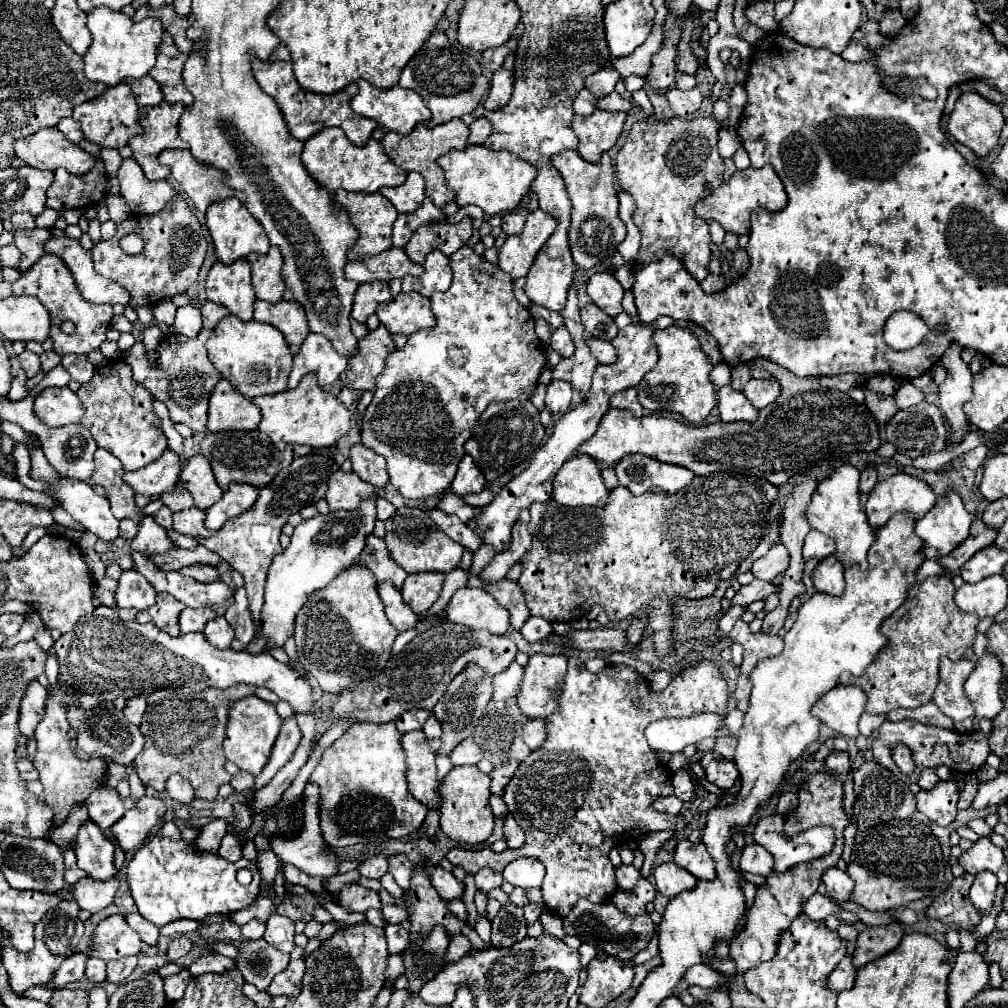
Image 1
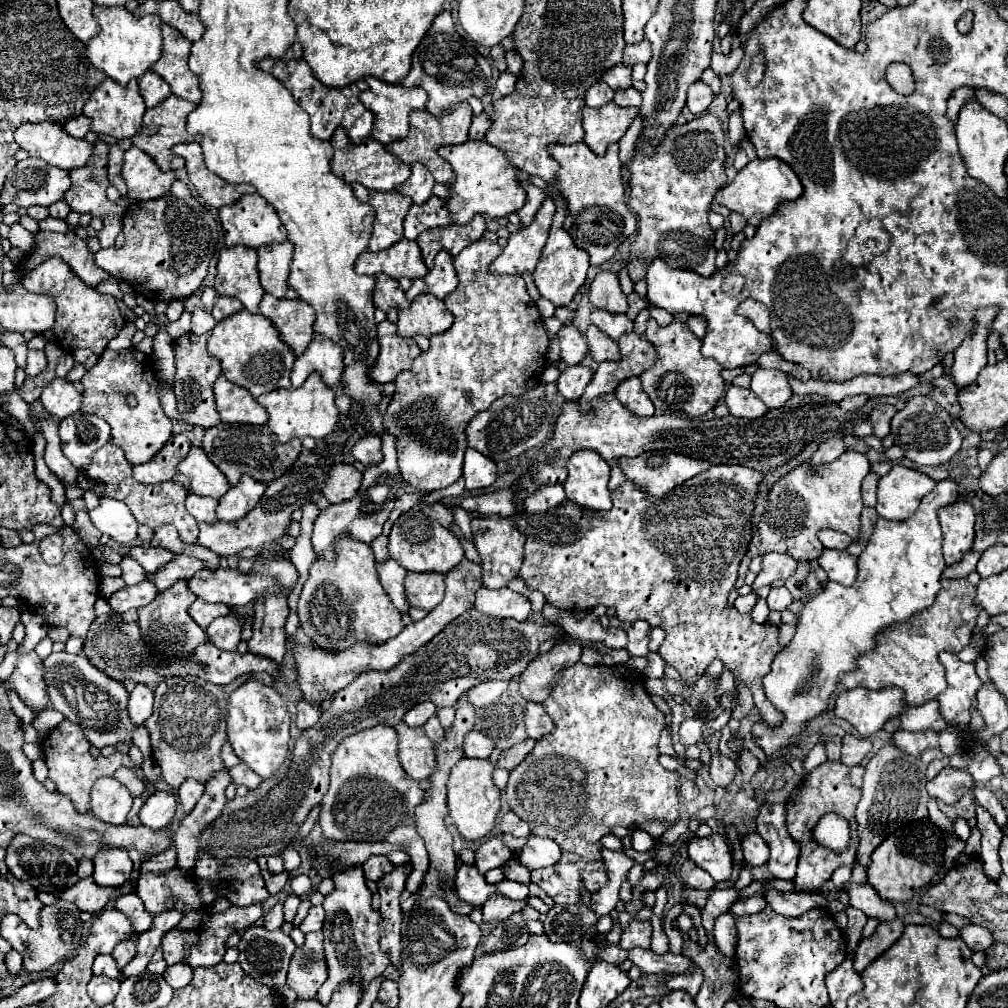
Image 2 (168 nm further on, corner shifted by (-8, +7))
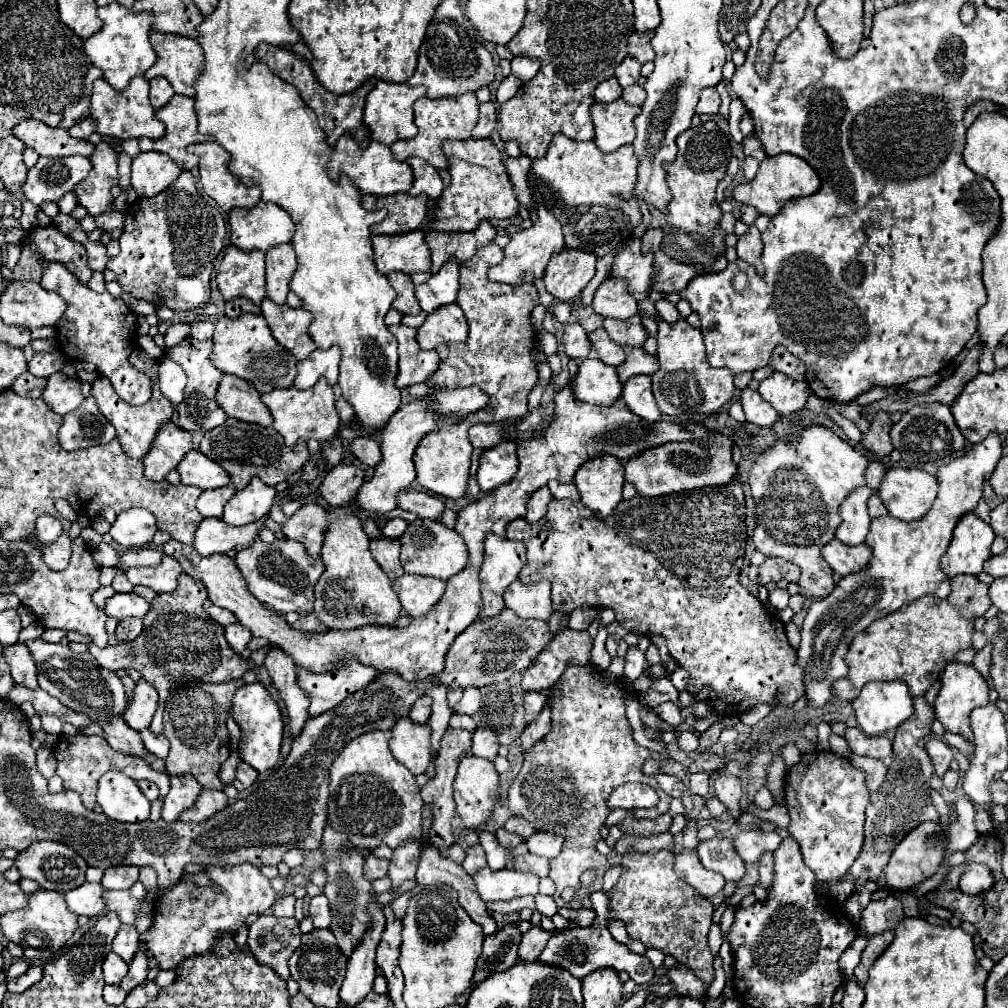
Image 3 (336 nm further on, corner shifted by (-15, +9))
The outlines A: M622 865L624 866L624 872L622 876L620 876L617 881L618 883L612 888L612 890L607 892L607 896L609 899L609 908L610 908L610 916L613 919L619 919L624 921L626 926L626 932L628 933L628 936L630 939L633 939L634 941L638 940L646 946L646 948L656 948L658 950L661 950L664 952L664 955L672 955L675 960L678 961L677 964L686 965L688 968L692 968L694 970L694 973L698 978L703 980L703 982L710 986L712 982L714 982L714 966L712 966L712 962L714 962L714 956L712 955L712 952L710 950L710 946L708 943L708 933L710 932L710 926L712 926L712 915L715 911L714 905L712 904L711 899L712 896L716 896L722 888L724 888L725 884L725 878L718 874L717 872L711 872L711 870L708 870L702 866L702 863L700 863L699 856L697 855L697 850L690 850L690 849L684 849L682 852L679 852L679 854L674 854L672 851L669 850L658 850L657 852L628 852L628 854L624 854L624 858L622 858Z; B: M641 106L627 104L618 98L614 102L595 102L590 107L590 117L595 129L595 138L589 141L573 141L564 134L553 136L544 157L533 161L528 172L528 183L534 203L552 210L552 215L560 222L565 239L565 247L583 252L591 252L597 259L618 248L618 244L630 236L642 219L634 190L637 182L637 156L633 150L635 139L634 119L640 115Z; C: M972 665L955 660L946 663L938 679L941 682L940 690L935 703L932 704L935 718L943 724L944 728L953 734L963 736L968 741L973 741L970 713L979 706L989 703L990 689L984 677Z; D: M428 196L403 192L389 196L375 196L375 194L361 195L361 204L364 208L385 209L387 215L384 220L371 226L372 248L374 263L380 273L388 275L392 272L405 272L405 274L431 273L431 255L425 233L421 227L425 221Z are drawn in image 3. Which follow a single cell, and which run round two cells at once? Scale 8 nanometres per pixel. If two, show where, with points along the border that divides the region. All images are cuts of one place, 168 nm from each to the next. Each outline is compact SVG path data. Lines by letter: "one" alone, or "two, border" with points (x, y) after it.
A: two, border (675, 854), (673, 870), (695, 891), (708, 899)
B: two, border (593, 140), (605, 152), (614, 151), (624, 143), (632, 144)
C: one
D: two, border (420, 229), (405, 233), (372, 235)

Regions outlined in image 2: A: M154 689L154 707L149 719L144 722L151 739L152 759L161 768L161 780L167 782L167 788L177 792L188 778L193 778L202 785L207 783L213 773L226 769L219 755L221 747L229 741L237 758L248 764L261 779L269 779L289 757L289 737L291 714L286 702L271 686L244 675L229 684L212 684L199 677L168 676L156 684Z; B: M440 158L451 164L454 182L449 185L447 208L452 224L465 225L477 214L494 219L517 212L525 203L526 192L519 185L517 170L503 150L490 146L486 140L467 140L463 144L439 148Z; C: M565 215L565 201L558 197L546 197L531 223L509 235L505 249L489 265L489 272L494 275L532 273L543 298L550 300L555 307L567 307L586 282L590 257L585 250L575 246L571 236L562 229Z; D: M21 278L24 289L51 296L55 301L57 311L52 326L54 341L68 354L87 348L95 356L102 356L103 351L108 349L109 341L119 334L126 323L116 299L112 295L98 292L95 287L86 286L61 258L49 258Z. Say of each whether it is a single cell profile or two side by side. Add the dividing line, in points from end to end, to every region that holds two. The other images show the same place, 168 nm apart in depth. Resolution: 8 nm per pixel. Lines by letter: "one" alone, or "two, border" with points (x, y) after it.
A: two, border (250, 678), (243, 681), (227, 698), (225, 731), (228, 740)
B: one
C: two, border (552, 197), (555, 204), (553, 220), (535, 269), (531, 272)
D: one

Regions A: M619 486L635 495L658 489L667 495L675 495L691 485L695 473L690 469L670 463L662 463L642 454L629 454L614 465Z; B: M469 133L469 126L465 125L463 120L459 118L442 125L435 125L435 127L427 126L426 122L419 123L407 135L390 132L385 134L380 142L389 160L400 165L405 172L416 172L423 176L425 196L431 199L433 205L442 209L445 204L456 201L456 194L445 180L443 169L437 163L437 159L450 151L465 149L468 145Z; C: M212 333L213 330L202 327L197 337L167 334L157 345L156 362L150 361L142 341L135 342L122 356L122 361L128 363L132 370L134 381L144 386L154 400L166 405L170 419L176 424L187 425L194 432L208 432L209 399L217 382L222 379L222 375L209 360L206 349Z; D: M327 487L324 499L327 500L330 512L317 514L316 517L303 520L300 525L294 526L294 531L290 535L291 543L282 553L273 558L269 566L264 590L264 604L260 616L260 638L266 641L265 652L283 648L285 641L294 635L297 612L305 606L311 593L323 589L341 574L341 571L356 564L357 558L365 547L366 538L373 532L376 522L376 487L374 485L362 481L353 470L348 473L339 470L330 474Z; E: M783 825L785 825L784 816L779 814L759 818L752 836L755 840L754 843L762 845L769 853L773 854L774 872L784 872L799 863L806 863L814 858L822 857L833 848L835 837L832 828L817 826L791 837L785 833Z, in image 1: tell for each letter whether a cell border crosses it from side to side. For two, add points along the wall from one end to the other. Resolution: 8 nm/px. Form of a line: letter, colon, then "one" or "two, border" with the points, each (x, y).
A: one
B: one
C: one
D: two, border (375, 497), (366, 498), (352, 510), (340, 509), (330, 512)
E: one

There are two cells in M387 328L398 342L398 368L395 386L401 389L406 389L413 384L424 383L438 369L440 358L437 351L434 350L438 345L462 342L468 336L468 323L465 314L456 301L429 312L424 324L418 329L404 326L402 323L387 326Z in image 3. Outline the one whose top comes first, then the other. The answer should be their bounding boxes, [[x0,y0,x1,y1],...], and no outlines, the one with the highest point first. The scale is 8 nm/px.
[[416,302,468,350],[387,323,440,389]]

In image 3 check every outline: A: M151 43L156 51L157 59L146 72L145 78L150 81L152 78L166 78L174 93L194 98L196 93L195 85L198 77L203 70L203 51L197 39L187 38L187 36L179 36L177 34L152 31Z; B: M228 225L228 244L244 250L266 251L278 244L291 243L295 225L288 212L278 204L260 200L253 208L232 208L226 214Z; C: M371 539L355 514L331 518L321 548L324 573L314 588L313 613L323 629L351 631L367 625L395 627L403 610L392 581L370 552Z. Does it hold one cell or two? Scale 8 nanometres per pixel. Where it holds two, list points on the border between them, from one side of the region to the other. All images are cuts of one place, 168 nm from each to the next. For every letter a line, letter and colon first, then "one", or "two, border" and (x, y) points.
A: one
B: one
C: one

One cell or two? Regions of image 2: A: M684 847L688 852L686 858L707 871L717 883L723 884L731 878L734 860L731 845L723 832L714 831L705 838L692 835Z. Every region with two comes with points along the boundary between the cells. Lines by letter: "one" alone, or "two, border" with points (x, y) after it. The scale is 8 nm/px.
A: one

